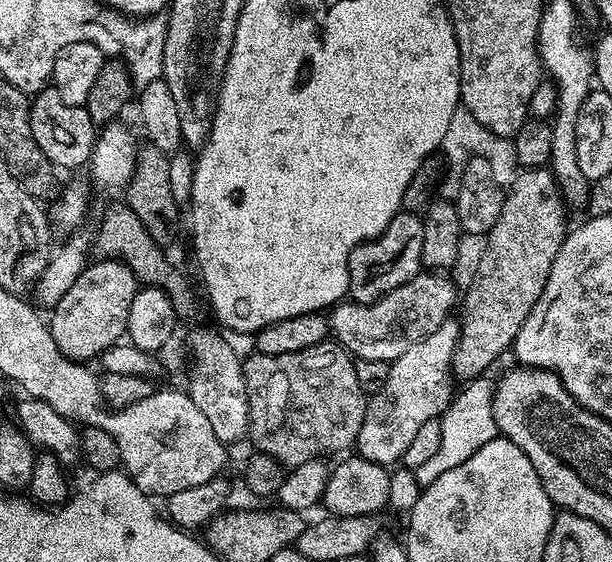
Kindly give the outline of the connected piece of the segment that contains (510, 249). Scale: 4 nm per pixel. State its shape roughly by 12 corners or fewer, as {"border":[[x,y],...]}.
{"border":[[526,169],[460,299],[452,375],[514,346],[568,234],[553,171]]}

